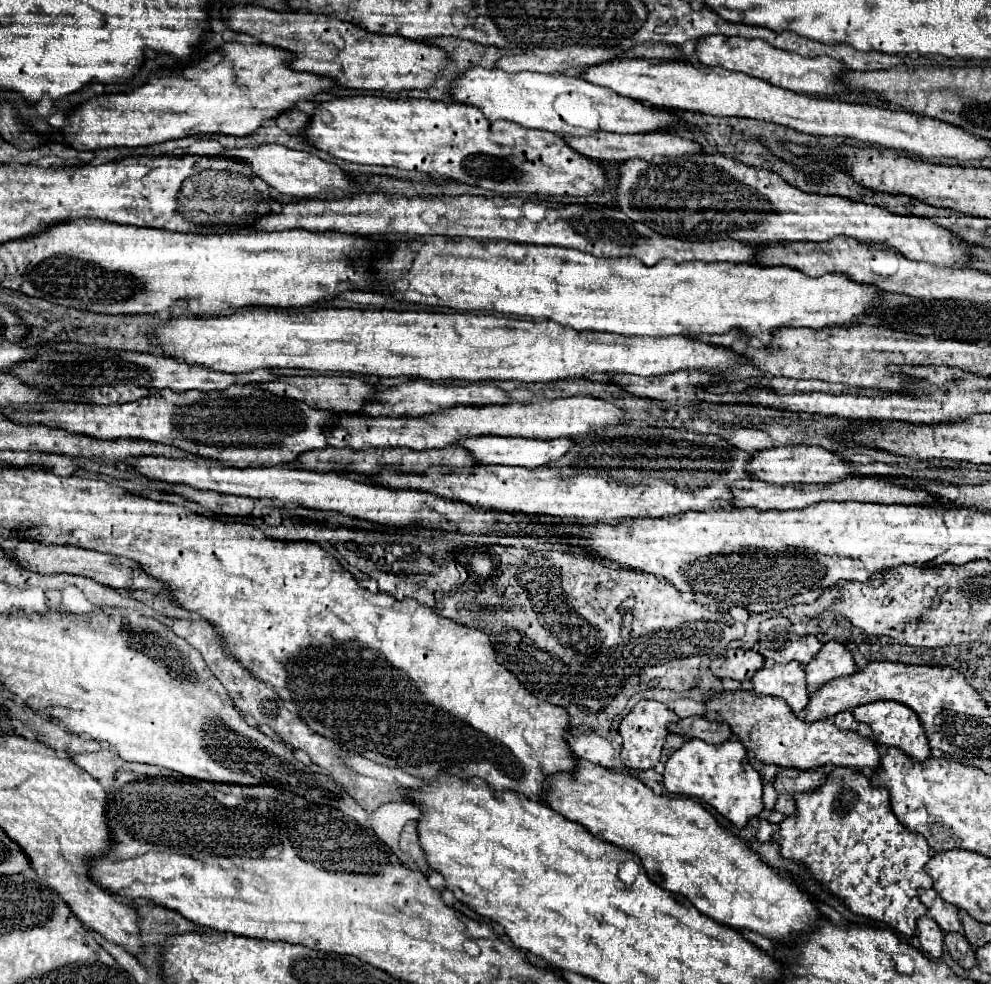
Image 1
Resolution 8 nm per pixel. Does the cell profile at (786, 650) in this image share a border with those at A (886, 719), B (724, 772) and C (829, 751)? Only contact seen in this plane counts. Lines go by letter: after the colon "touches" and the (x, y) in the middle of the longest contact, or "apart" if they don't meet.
A: apart
B: apart
C: apart

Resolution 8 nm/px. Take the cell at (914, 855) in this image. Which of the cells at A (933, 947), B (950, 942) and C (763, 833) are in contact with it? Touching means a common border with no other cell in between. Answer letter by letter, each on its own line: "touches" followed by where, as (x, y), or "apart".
A: touches (917, 920)
B: apart
C: touches (774, 833)

